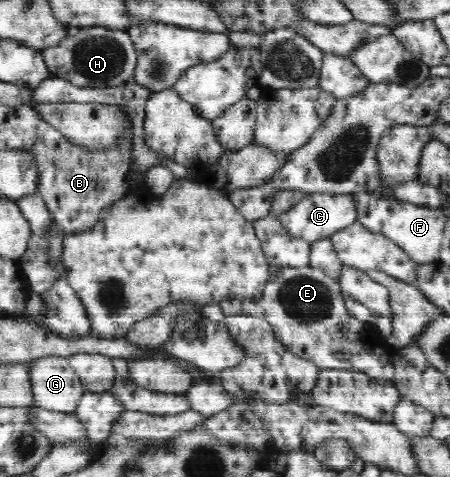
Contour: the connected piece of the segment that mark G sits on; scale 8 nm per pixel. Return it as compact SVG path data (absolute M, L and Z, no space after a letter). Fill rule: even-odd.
M46 357L29 362L33 406L73 413L86 390L67 357Z

